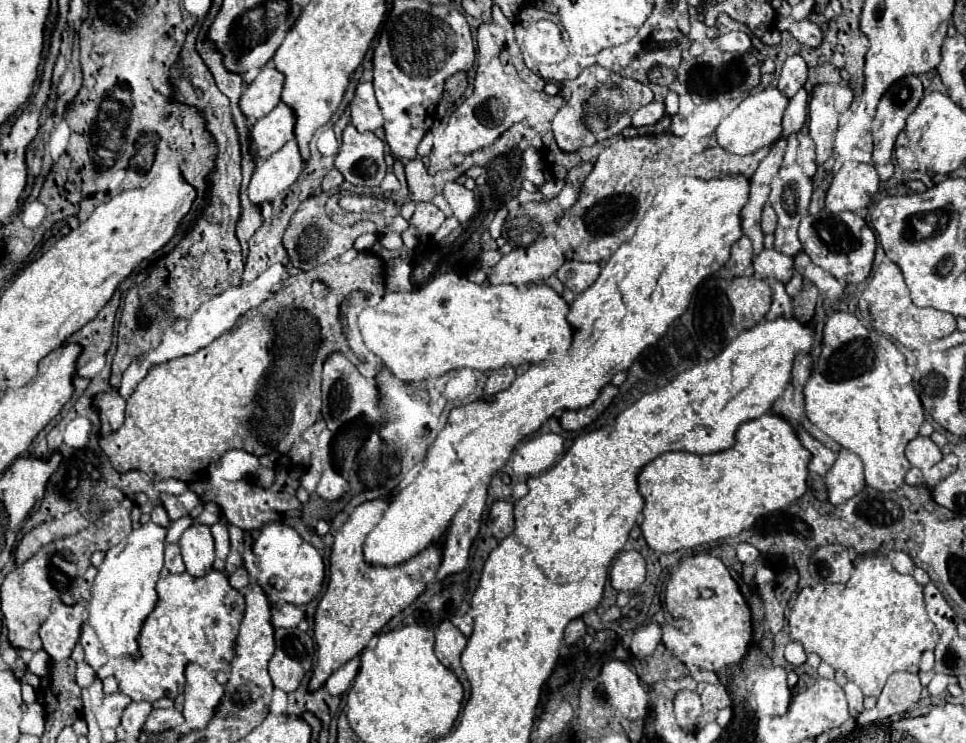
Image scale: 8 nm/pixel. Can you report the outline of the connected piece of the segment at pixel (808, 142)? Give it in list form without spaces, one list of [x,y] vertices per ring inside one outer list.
[[[798,133],[798,157],[800,157],[800,163],[802,163],[802,169],[808,177],[814,177],[816,175],[816,169],[818,169],[818,163],[816,163],[816,151],[814,151],[814,141],[810,139],[808,133]]]

